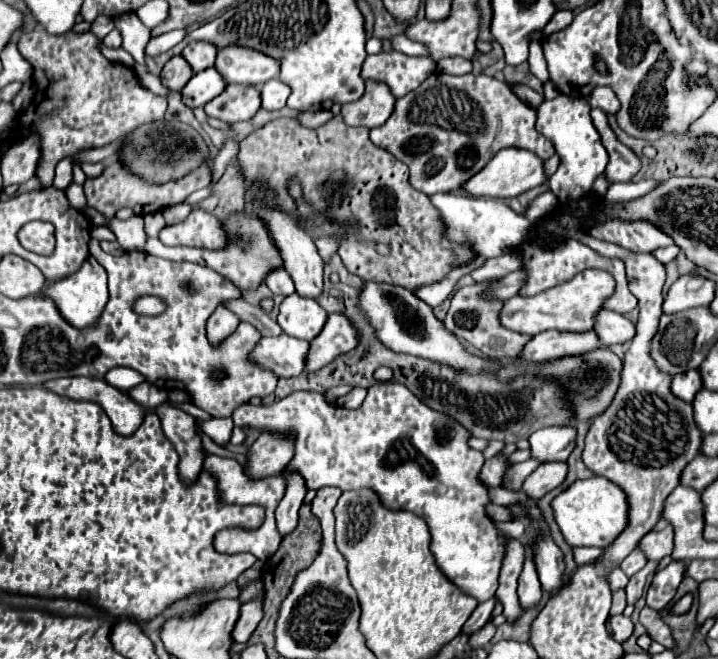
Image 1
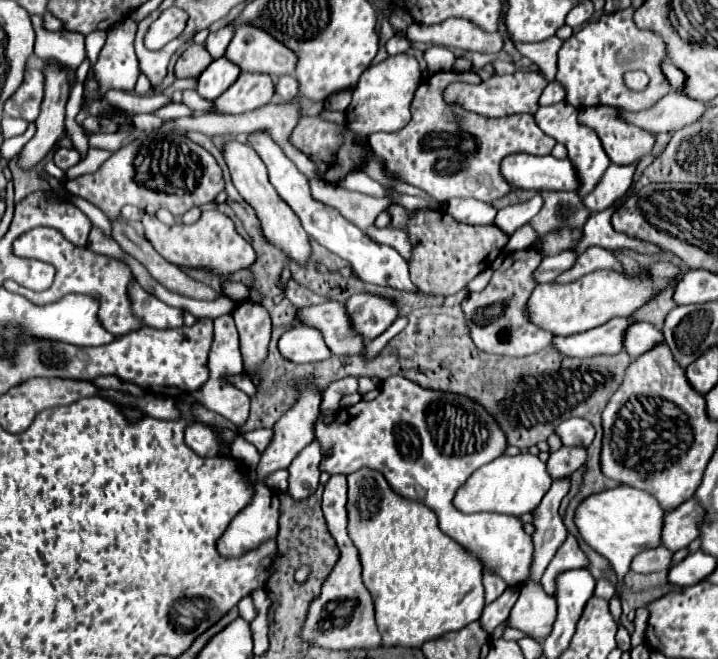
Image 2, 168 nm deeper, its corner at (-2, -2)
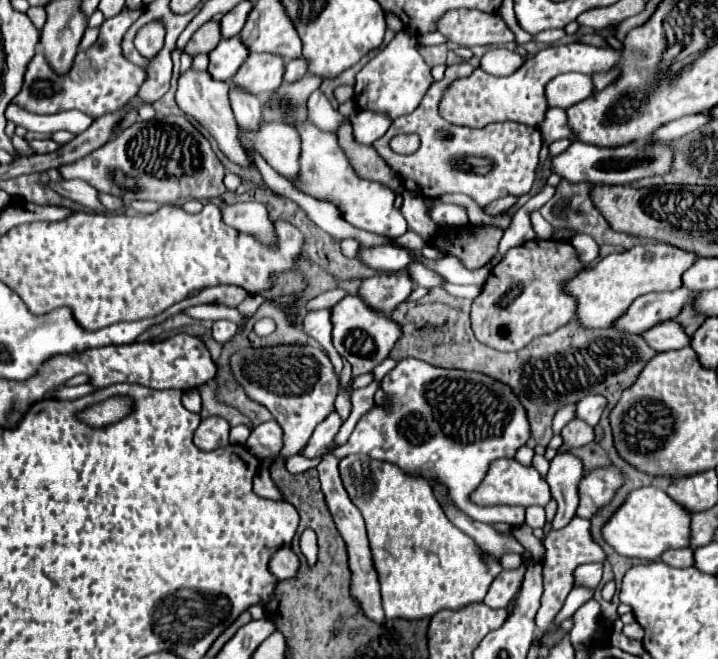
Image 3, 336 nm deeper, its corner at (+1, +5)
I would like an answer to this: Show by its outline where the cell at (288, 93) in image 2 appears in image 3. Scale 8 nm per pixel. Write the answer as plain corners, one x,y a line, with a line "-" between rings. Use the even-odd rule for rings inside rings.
302,57
286,63
286,69
284,69
284,81
286,83
294,83
294,81
302,79
304,75
306,75
306,61

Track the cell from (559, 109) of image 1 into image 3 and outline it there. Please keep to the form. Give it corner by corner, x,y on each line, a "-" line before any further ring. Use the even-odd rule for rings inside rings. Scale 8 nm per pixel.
550,107
546,111
546,119
544,123
538,127
542,137
544,137
544,143
552,143
556,139
570,139
570,141
576,141
576,135
574,131
570,129
568,125
568,115
564,109
560,107

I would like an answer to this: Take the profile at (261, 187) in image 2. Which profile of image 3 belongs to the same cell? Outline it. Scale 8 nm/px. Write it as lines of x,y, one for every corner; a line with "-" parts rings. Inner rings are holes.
188,69
184,75
180,75
178,79
178,91
176,91
176,103
180,105
180,109
184,113
188,113
190,117
194,117
218,143
220,151
238,167
254,167
254,163
250,161
246,149
242,147
240,139
238,139
238,125
234,121
234,113
230,109
230,99
228,99
228,83
216,81
208,75
208,71
192,71

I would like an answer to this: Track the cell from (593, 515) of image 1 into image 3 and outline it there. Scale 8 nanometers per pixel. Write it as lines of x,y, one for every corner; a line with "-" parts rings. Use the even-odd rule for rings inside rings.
640,487
628,493
626,501
614,511
614,515
602,527
604,541
622,557
636,557
656,561
666,549
688,547
690,537
690,513
682,505
674,503
660,487

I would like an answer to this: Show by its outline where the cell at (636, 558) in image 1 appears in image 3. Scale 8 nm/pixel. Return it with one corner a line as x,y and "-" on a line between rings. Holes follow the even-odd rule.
666,549
662,555
660,555
660,561
662,563
668,563
670,567
692,567
694,561
692,561
692,549

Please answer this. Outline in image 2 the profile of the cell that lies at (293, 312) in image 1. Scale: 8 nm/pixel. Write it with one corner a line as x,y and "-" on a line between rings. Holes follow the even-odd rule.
325,302
297,310
301,324
315,326
323,332
329,350
337,356
353,356
365,350
365,340
355,332
351,318
341,302

